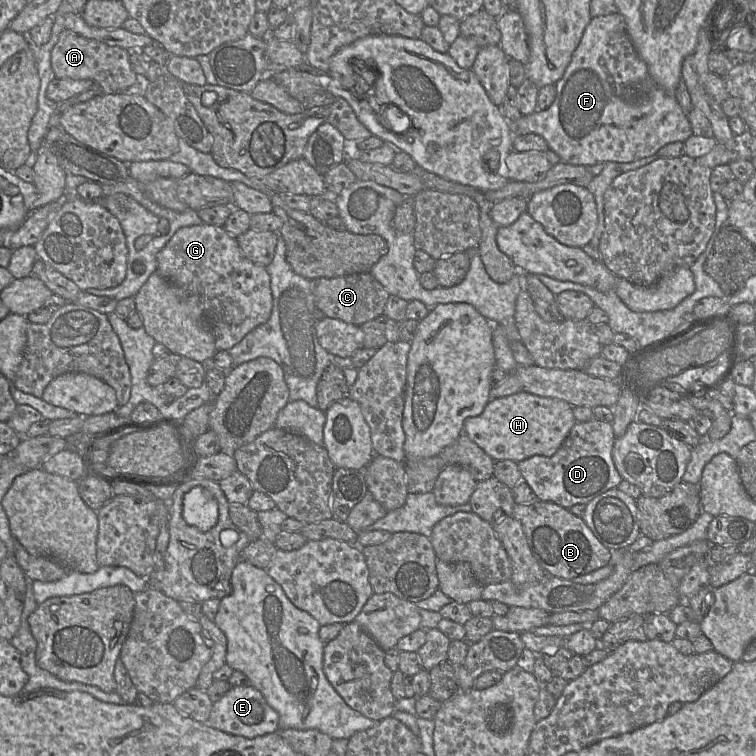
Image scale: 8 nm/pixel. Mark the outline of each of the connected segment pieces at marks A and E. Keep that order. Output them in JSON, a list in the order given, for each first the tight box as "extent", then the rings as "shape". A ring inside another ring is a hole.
[{"extent":[51,30,138,94],"shape":[[[63,30],[51,53],[51,66],[57,78],[92,80],[102,94],[131,91],[138,86],[138,75],[130,64],[130,51]]]},{"extent":[205,686,279,738],"shape":[[[235,686],[231,687],[220,700],[214,702],[210,716],[205,723],[233,735],[254,738],[277,732],[279,730],[279,715],[254,686]]]}]

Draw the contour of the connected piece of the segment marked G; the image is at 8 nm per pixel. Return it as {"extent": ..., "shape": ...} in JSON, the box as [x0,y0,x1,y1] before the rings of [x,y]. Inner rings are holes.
{"extent":[157,223,273,351],"shape":[[[201,223],[179,228],[157,256],[157,270],[180,292],[190,297],[198,297],[204,317],[215,338],[217,351],[228,351],[238,344],[250,331],[268,321],[273,298],[270,276],[266,267],[256,264],[242,253],[237,237],[229,234],[223,226]]]}

